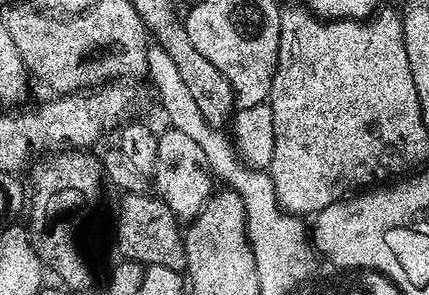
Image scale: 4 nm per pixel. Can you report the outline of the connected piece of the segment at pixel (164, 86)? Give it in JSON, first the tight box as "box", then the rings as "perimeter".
{"box":[146,43,234,186],"perimeter":[[[157,43],[151,44],[146,50],[146,69],[150,71],[150,77],[154,80],[154,85],[160,95],[160,103],[164,109],[167,119],[170,121],[169,126],[180,133],[185,133],[196,145],[203,150],[204,159],[208,163],[211,176],[226,186],[230,181],[230,171],[234,171],[234,163],[230,163],[230,155],[234,150],[231,138],[219,128],[213,128],[208,121],[204,120],[197,102],[191,96],[189,88],[181,79],[181,74],[177,70],[172,57],[167,51]]]}

